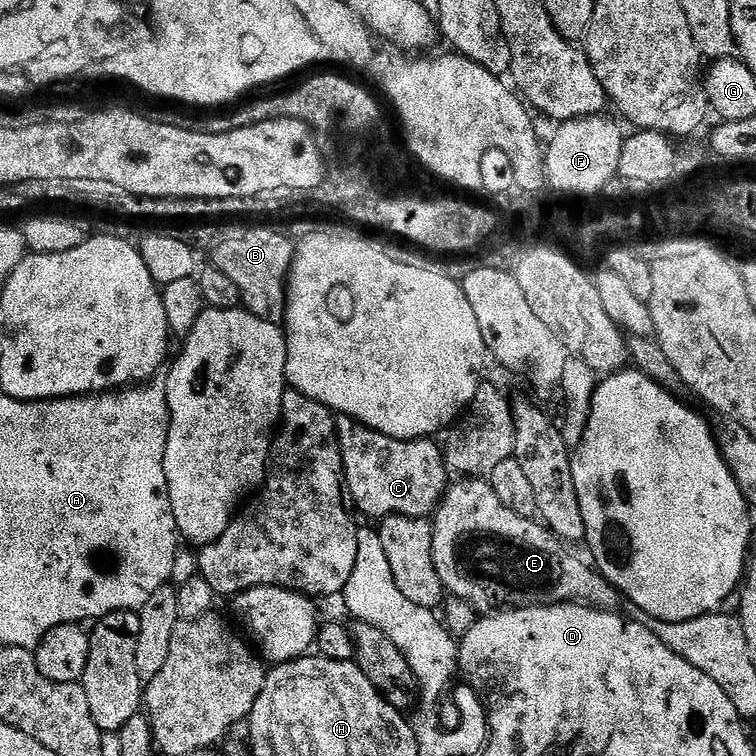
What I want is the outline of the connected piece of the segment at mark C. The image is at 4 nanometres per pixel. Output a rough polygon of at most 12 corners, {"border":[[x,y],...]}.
{"border":[[336,421],[357,513],[428,518],[450,487],[432,438]]}

